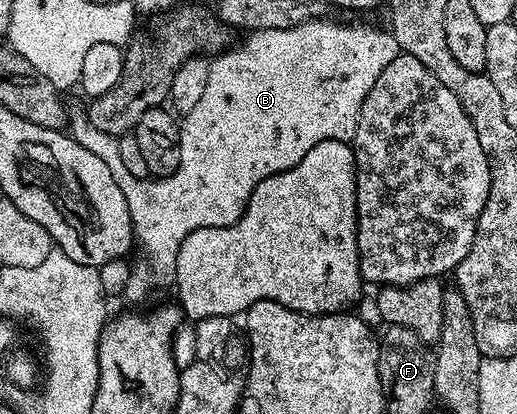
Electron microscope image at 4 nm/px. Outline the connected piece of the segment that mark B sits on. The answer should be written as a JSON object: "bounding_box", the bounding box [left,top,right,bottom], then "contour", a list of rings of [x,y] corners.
{"bounding_box":[71,18,399,288],"contour":[[[322,18],[320,20],[312,20],[311,22],[303,22],[299,26],[291,26],[287,30],[259,30],[258,32],[251,32],[244,37],[246,40],[238,48],[233,46],[220,54],[214,55],[209,60],[207,87],[199,98],[199,103],[189,112],[184,113],[183,119],[180,121],[181,161],[171,176],[158,176],[146,179],[133,177],[127,172],[119,156],[118,137],[111,134],[103,134],[103,130],[91,126],[88,119],[85,118],[75,121],[73,128],[71,124],[73,139],[79,142],[79,146],[91,150],[91,154],[95,154],[99,158],[103,158],[103,162],[107,162],[107,166],[111,170],[115,182],[119,182],[119,190],[123,190],[123,198],[127,198],[127,210],[131,214],[131,222],[133,223],[133,239],[139,252],[141,248],[146,262],[149,263],[149,284],[151,287],[165,288],[173,284],[175,258],[179,254],[179,246],[183,242],[183,238],[187,238],[187,234],[191,234],[200,228],[226,228],[227,226],[231,226],[244,214],[255,186],[259,186],[259,182],[263,182],[283,170],[291,170],[291,166],[295,166],[300,162],[303,154],[307,154],[307,150],[311,150],[311,146],[319,146],[319,142],[323,142],[324,140],[352,141],[357,129],[357,123],[359,122],[361,107],[371,90],[371,86],[375,86],[375,78],[379,78],[379,74],[383,74],[383,70],[387,70],[390,62],[398,56],[399,49],[392,31],[384,30],[385,32],[380,32],[379,29],[368,28],[365,24],[336,24],[335,21],[329,19]]]}

